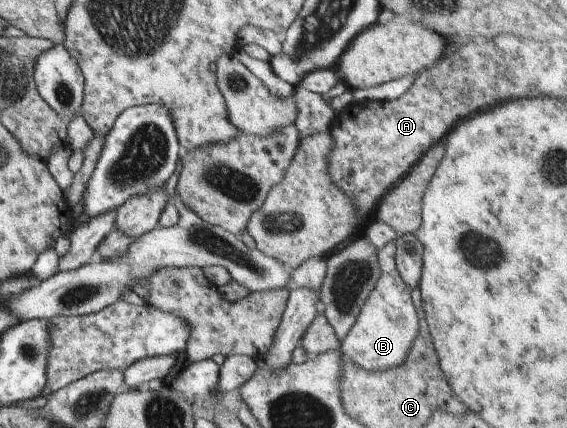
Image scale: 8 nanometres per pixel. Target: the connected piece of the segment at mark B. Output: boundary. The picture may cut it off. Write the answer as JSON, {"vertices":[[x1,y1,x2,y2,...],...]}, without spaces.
{"vertices":[[394,240,377,250,381,277,340,345,340,350,351,357,355,365,369,373,399,367,407,359,419,331,420,318,411,300,411,290,403,283,397,271,396,247]]}

